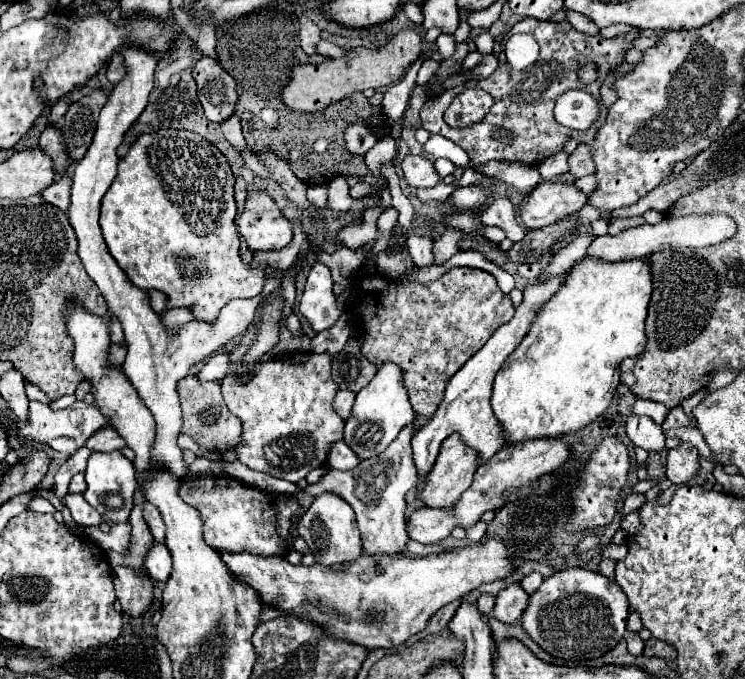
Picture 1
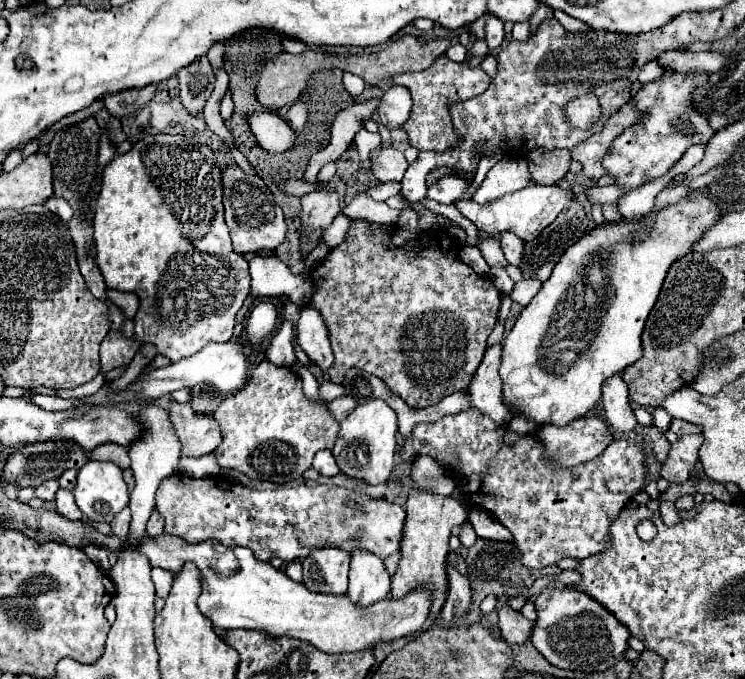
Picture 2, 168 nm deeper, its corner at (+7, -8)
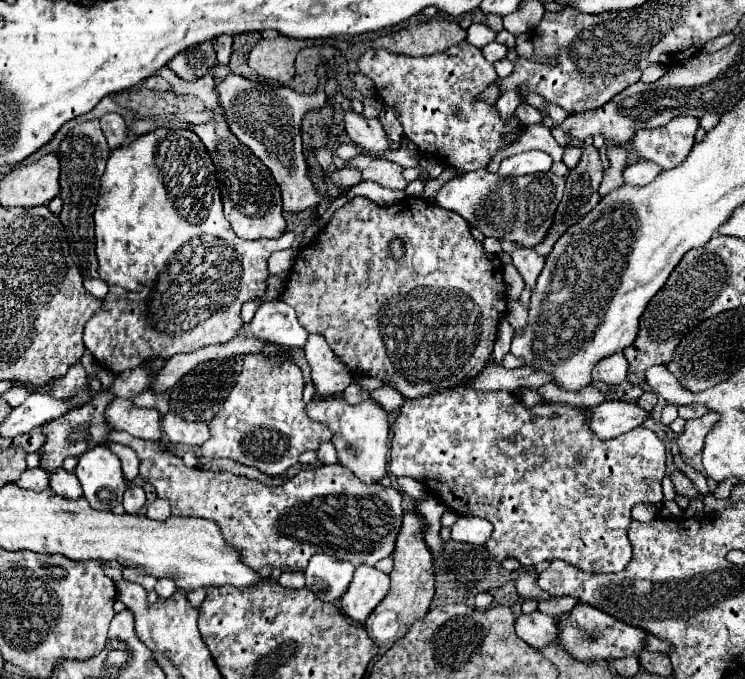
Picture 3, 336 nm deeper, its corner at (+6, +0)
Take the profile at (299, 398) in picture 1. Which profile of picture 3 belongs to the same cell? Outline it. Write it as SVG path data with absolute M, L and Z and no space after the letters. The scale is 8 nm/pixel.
M266 354L244 356L244 368L220 412L210 420L210 438L200 446L206 458L230 458L254 466L266 476L280 476L298 462L298 456L316 450L332 438L326 424L312 422L304 414L304 378L292 362L274 362Z

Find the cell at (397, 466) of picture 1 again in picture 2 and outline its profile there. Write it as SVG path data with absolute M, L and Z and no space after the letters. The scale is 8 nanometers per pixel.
M355 552L349 570L347 596L359 608L367 608L389 596L391 576L383 566L383 560L369 552Z

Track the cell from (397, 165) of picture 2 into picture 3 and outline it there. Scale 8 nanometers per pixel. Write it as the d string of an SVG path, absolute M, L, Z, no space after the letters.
M350 110L344 116L344 124L346 124L346 134L350 136L350 140L362 146L364 154L382 156L384 152L390 150L390 142L382 130L380 120L368 120Z

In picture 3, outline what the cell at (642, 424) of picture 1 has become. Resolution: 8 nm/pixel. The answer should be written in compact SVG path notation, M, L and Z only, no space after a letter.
M612 354L604 360L600 360L594 366L594 380L600 380L604 384L610 386L618 386L626 380L626 372L628 372L628 362L624 358L624 354Z

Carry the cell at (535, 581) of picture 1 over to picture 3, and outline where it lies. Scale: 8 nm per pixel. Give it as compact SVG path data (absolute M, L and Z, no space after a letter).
M548 598L538 602L538 610L548 616L560 616L560 612L570 612L578 600L572 598Z

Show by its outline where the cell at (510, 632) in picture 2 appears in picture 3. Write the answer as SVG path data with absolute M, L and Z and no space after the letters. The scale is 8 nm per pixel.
M538 610L532 612L532 614L522 614L516 620L516 634L524 642L528 642L532 648L540 650L546 644L550 644L550 642L556 640L556 636L558 636L556 620L558 618L552 618L548 614L538 612Z

